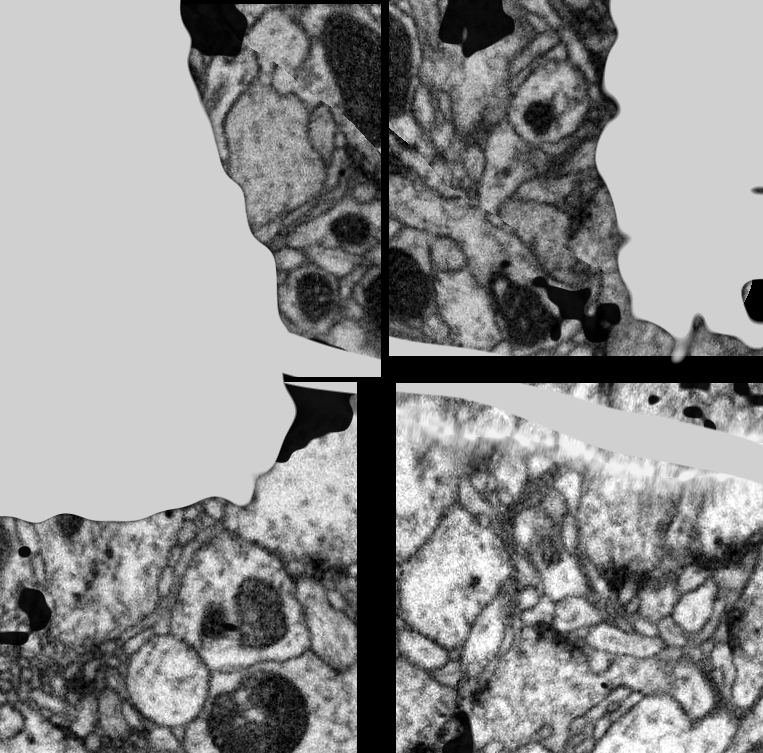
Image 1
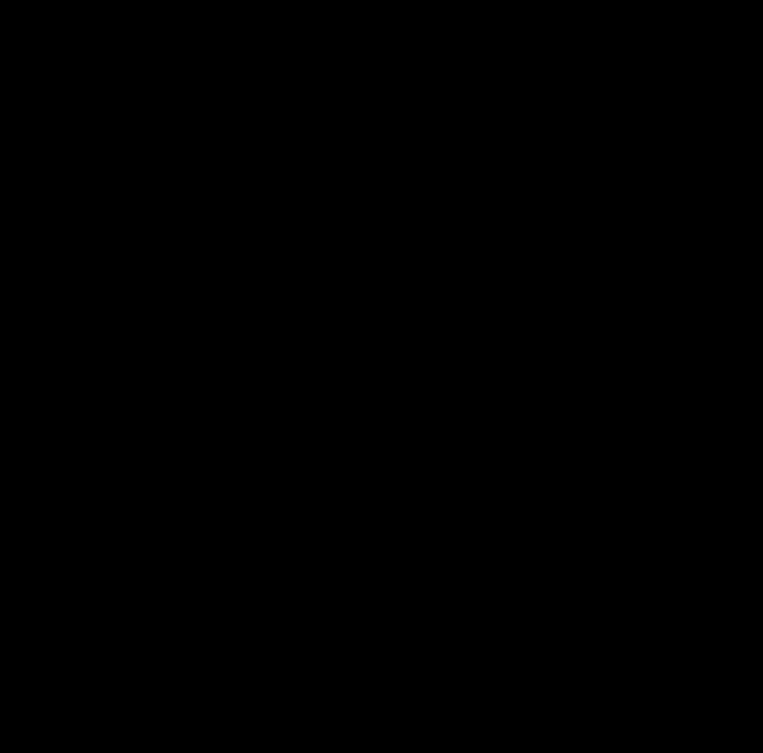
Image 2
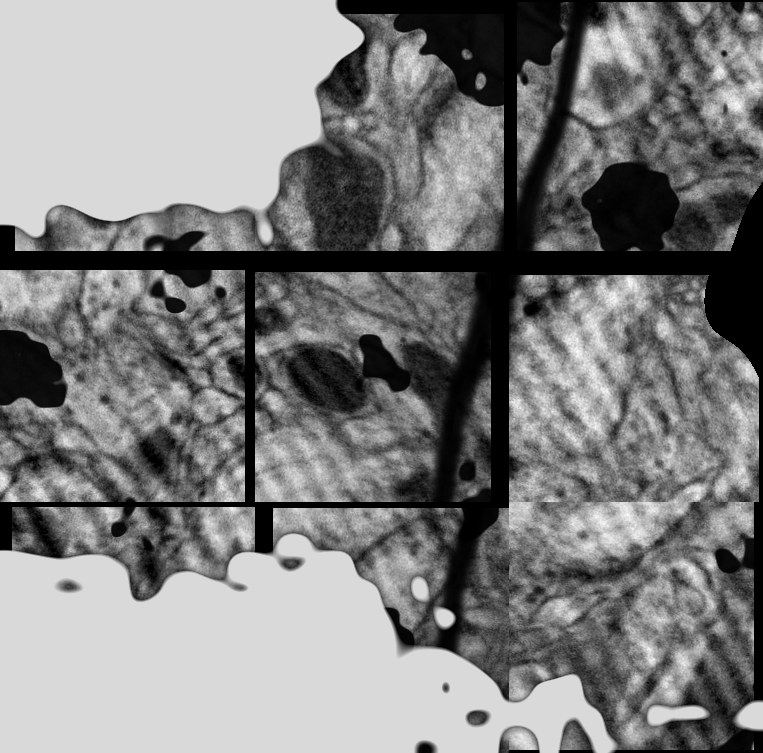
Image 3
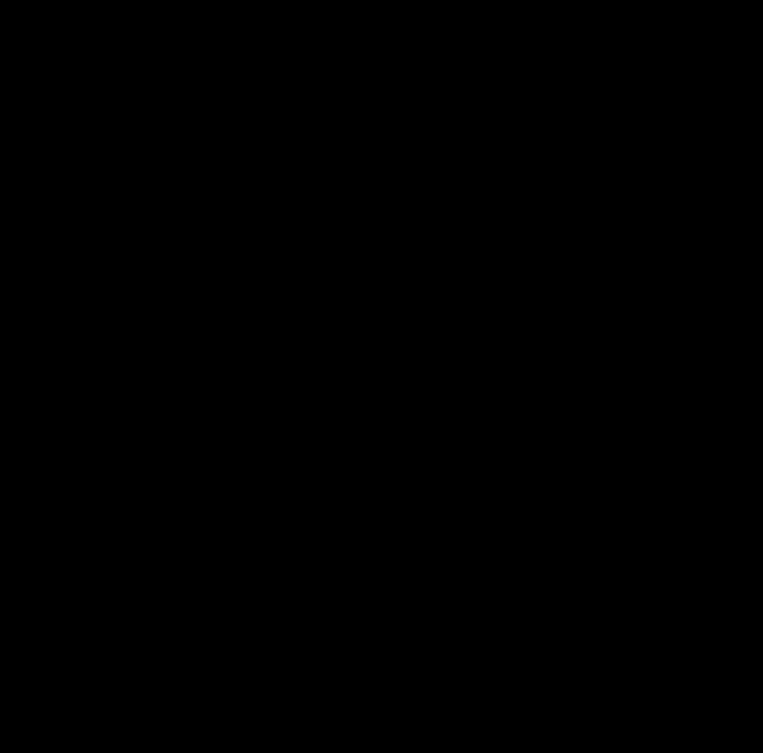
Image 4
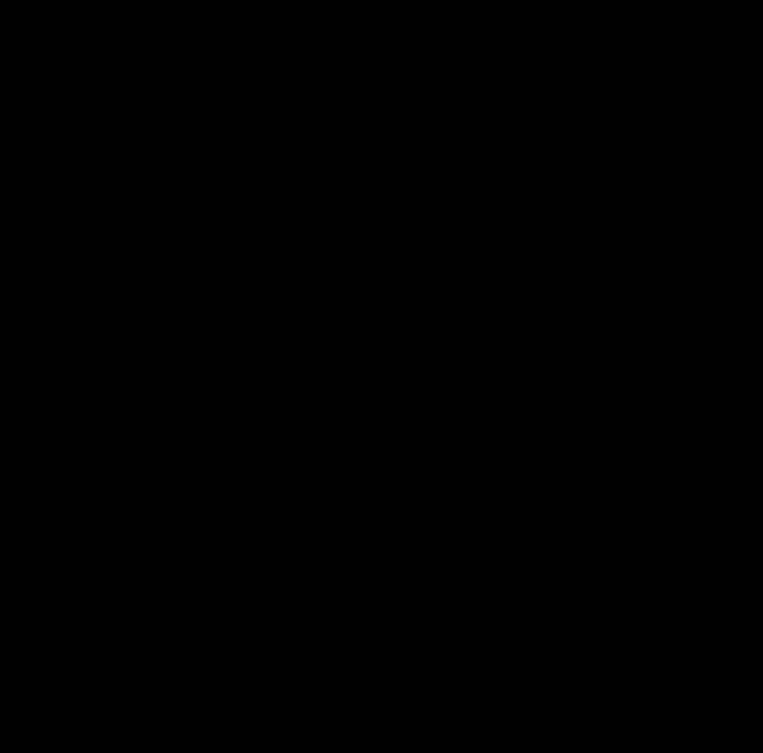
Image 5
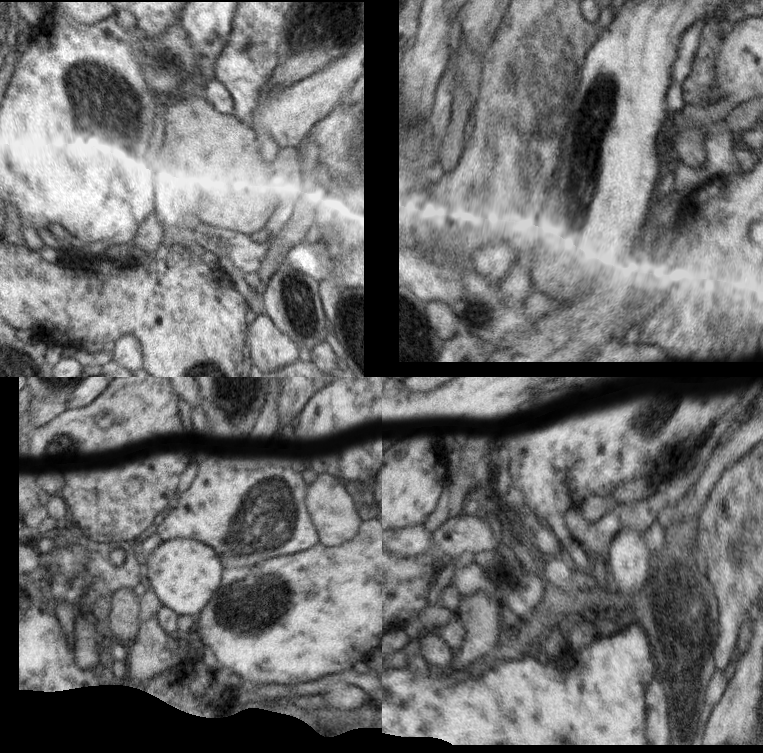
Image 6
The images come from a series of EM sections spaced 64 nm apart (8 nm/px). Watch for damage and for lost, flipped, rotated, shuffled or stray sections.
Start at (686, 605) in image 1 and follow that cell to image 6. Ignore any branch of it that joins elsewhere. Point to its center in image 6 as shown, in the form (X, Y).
(631, 558)

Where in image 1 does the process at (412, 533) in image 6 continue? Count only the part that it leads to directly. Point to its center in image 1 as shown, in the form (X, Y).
(412, 645)

